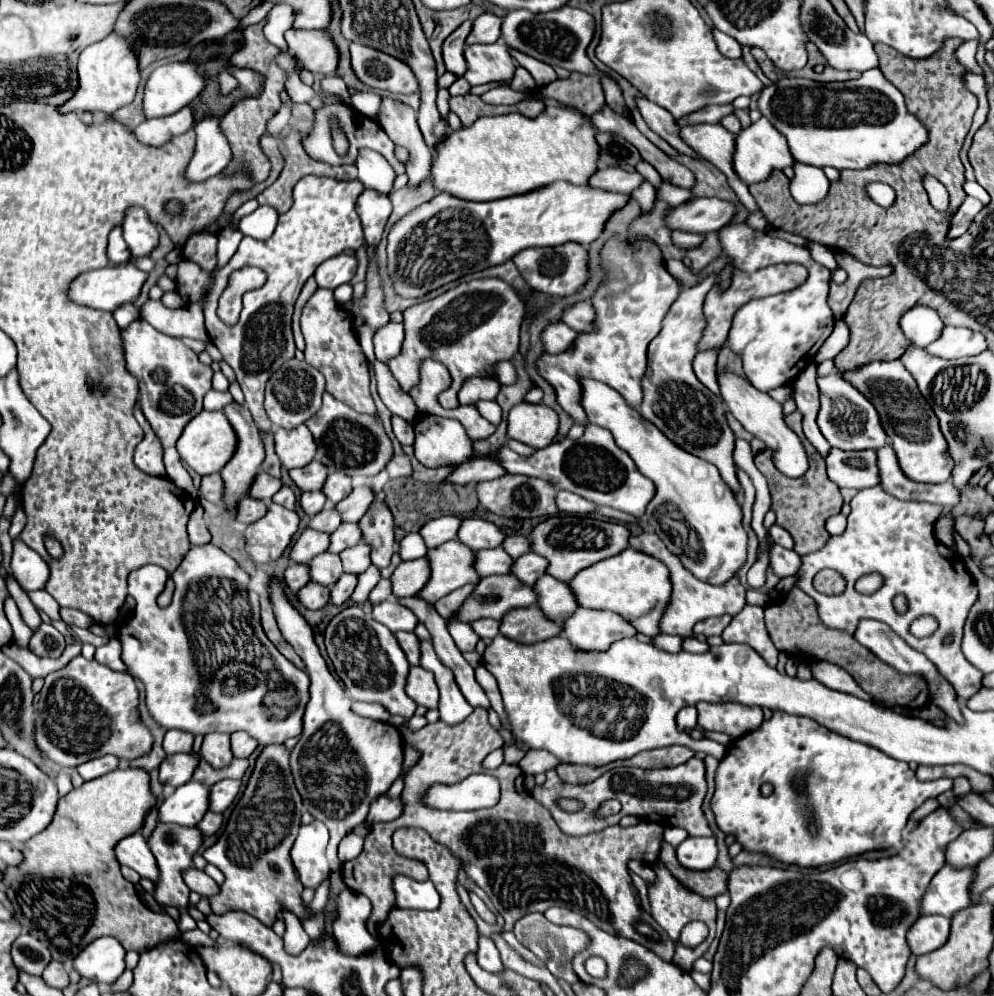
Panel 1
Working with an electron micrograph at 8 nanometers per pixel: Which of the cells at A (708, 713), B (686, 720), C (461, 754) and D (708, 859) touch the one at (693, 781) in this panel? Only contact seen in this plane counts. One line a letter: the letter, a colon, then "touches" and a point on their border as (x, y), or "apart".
A: apart
B: apart
C: touches (559, 827)
D: touches (700, 835)

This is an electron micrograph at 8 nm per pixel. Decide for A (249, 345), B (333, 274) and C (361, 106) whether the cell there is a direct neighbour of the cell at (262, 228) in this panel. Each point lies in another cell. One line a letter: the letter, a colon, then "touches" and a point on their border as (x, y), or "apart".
A: touches (266, 238)
B: apart
C: apart

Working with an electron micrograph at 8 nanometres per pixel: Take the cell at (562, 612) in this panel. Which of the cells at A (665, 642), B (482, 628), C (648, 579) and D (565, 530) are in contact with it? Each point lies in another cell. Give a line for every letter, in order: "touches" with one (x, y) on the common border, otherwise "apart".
A: apart
B: apart
C: touches (575, 594)
D: touches (558, 578)

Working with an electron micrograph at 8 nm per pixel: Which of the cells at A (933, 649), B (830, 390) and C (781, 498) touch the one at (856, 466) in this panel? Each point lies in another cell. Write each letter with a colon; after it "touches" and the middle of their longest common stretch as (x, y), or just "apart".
A: touches (868, 487)
B: touches (853, 449)
C: touches (828, 476)

